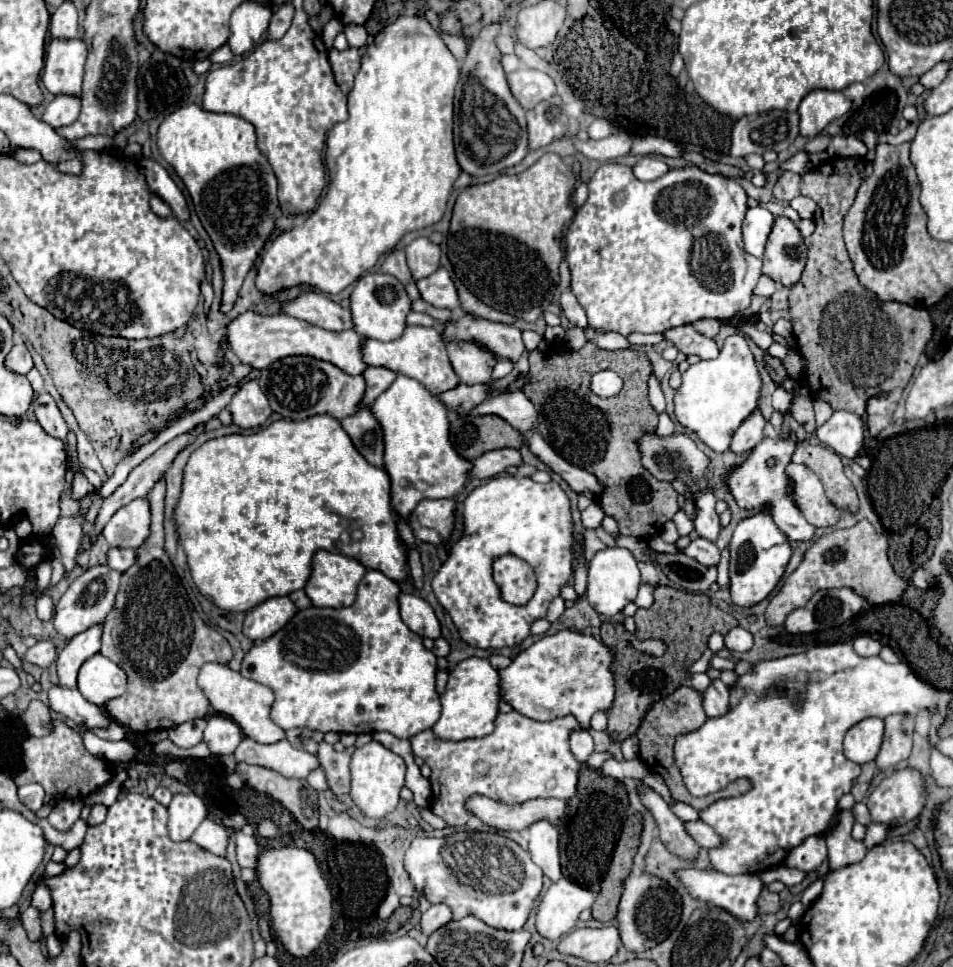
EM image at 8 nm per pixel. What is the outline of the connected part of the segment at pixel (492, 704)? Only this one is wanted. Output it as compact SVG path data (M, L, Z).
M468 658L460 662L448 678L446 690L440 696L442 714L440 720L432 726L432 732L440 740L466 740L482 738L494 730L494 718L498 716L498 672L484 658Z

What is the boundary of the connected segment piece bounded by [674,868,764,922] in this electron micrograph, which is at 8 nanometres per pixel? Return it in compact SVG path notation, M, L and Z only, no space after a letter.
M682 868L682 870L676 870L674 874L688 888L688 892L694 900L702 900L708 906L718 906L718 908L726 910L728 914L732 914L734 918L738 918L740 922L750 922L758 916L758 896L764 888L764 882L760 880L758 874L754 874L754 876L728 876L728 874L722 874L714 868L708 868L708 870Z

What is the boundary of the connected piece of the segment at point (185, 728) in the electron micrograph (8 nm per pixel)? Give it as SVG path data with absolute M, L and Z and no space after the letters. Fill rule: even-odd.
M192 720L178 724L168 730L168 738L178 746L178 748L192 748L202 740L206 728L206 720Z

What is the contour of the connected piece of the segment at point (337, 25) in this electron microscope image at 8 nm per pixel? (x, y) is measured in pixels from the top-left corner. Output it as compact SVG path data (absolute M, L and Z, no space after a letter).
M332 18L332 20L324 26L324 30L322 30L324 44L326 44L328 48L332 48L332 42L334 42L334 38L336 38L336 34L338 34L338 32L342 32L342 30L344 30L342 22L340 22L338 18Z

